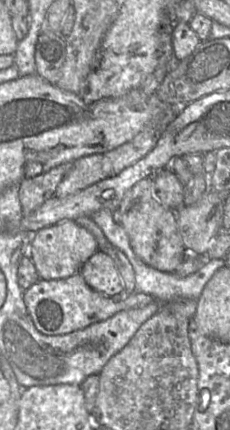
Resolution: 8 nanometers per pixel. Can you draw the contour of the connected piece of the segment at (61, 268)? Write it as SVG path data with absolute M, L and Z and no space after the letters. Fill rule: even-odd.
M63 220L32 234L28 255L40 279L65 279L80 272L83 264L98 250L96 238L75 220Z

